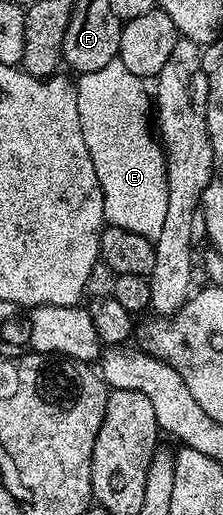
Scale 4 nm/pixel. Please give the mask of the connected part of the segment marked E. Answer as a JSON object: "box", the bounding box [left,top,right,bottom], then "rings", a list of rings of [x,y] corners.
{"box":[75,59,168,238],"rings":[[[118,59],[106,63],[98,71],[79,74],[75,78],[78,91],[78,119],[82,123],[82,139],[90,151],[94,171],[104,196],[104,220],[108,225],[134,231],[134,235],[156,238],[166,219],[168,198],[168,166],[164,160],[161,142],[148,130],[150,125],[150,93],[144,90],[145,82],[136,77]]]}

